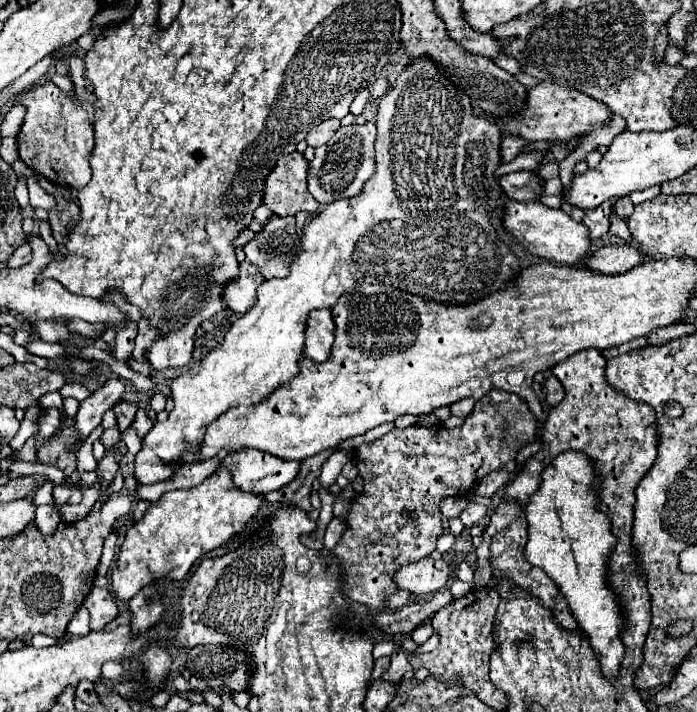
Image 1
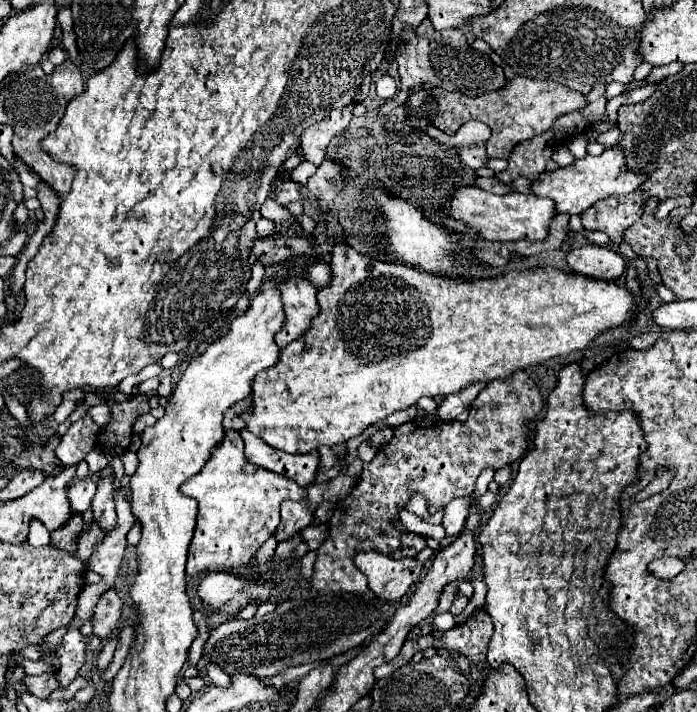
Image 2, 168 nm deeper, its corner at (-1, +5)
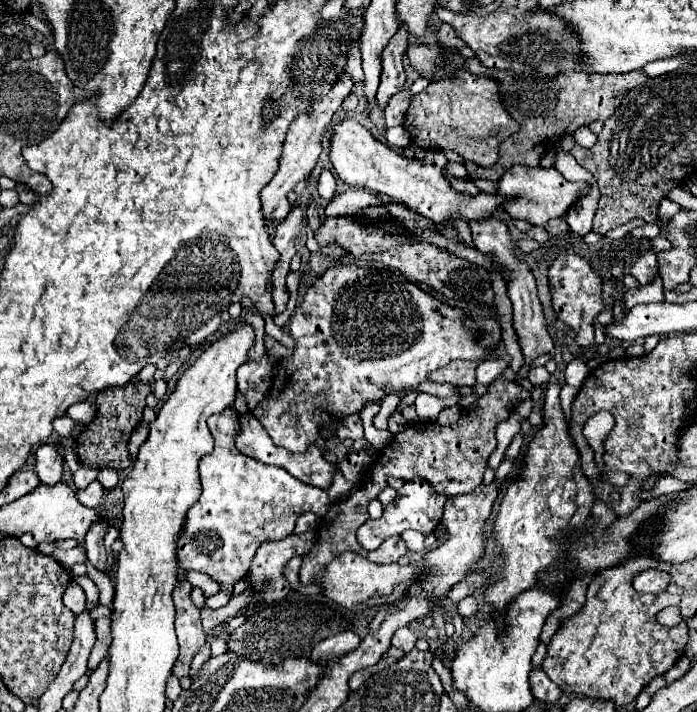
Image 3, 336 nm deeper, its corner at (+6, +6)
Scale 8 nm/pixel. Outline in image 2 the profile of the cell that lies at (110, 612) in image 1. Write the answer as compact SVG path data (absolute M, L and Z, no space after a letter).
M108 590L100 596L96 608L94 608L94 616L92 616L92 624L94 624L94 634L102 640L106 640L112 630L118 626L122 614L122 600L118 598L118 594L114 590Z

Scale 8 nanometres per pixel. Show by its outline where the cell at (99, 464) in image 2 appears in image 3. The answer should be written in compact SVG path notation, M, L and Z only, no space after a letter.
M81 465L75 473L73 473L73 481L75 481L75 487L77 489L83 489L83 487L87 487L91 481L95 481L97 479L97 469L93 469L93 467L85 467L85 465Z

